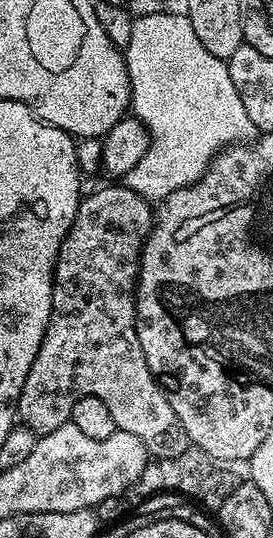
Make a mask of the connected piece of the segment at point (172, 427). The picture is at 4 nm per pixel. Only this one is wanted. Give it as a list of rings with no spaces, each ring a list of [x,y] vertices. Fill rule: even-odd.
[[[114,182],[111,184],[114,184],[111,188],[98,188],[91,196],[83,195],[79,199],[76,218],[72,222],[72,226],[60,246],[60,254],[56,258],[54,289],[52,290],[52,310],[48,318],[46,333],[40,342],[40,350],[32,362],[32,370],[28,370],[28,378],[24,382],[22,393],[18,395],[16,416],[20,421],[21,427],[32,430],[35,437],[39,437],[44,434],[52,434],[52,430],[64,426],[70,419],[72,406],[76,406],[76,402],[80,402],[80,398],[88,398],[89,396],[100,398],[100,402],[104,402],[104,406],[108,406],[108,414],[112,414],[112,422],[117,431],[136,434],[136,438],[140,438],[140,442],[144,442],[147,453],[153,459],[176,458],[176,454],[184,454],[184,450],[188,446],[188,441],[184,434],[184,426],[180,426],[180,418],[176,418],[176,414],[172,410],[165,392],[154,381],[154,375],[148,370],[148,362],[144,362],[144,350],[140,346],[140,338],[136,334],[136,322],[138,318],[134,314],[136,269],[138,267],[138,260],[142,256],[142,247],[145,246],[146,239],[150,237],[150,229],[154,227],[154,212],[152,211],[151,201],[145,200],[140,194],[136,194],[131,188],[125,187],[121,183]]]

